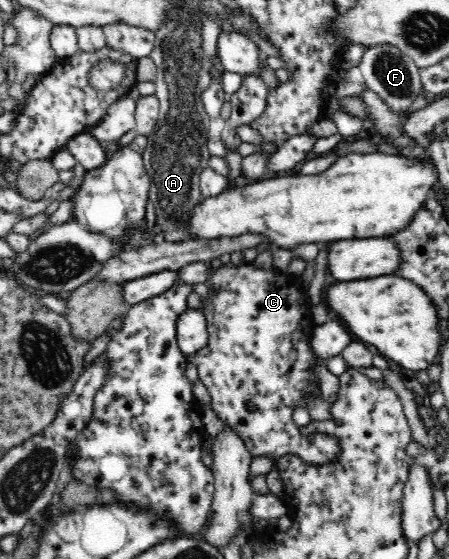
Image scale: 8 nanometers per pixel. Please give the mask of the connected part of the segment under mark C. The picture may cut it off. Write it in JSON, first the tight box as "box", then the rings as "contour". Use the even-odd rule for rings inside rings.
{"box":[193,261,341,468],"contour":[[[225,261],[223,264],[210,273],[210,289],[208,305],[202,303],[200,309],[203,310],[208,322],[208,343],[201,349],[196,351],[193,355],[193,363],[196,366],[199,379],[207,387],[207,391],[211,397],[211,408],[216,412],[216,416],[222,421],[222,424],[231,427],[245,443],[245,446],[250,450],[252,457],[258,457],[261,455],[270,456],[272,460],[272,466],[275,468],[275,463],[278,458],[286,455],[300,456],[303,461],[308,462],[314,466],[321,466],[328,462],[335,462],[337,457],[340,456],[341,449],[338,443],[337,437],[332,435],[326,435],[325,433],[313,433],[312,435],[302,435],[299,432],[299,426],[292,419],[294,415],[294,408],[300,405],[306,406],[306,401],[310,399],[310,395],[316,395],[318,393],[318,372],[316,372],[316,363],[319,359],[312,346],[310,346],[310,339],[316,326],[314,319],[312,318],[312,312],[310,312],[310,304],[308,303],[308,289],[309,286],[305,285],[299,279],[292,277],[290,273],[282,273],[277,271],[275,267],[267,271],[266,269],[259,269],[258,266],[254,266],[252,263],[245,262],[239,266],[236,266],[230,261]]]}

